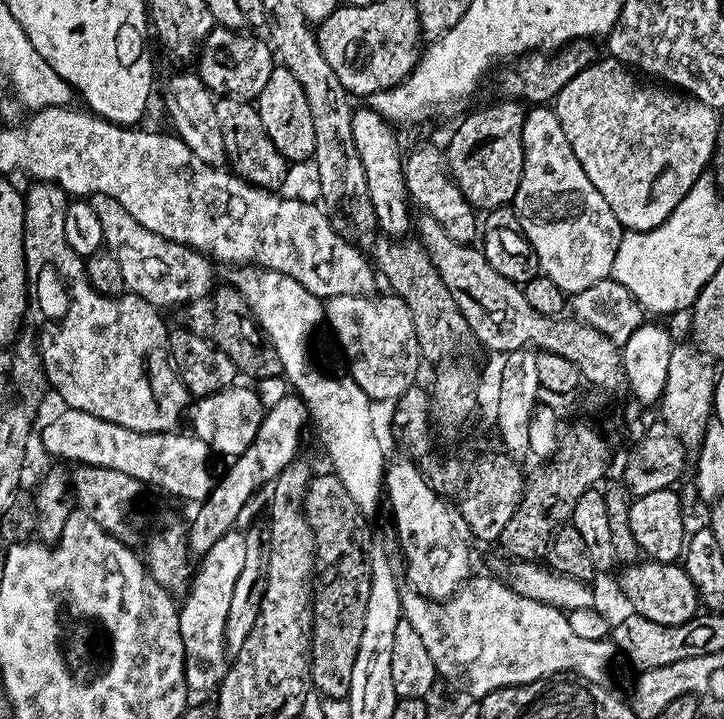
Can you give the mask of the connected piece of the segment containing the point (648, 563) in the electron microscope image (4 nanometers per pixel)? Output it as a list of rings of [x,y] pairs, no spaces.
[[[641,559],[632,562],[620,576],[620,592],[628,599],[633,613],[662,626],[678,626],[692,620],[701,611],[700,596],[696,593],[690,574],[679,563],[659,564],[657,560]]]

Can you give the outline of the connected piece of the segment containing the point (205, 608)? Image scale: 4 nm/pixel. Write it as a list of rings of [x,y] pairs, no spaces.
[[[230,531],[212,545],[203,557],[201,566],[190,582],[190,587],[179,609],[179,632],[184,648],[184,673],[191,691],[210,690],[219,687],[228,665],[228,653],[224,643],[226,617],[239,573],[246,562],[246,534]]]

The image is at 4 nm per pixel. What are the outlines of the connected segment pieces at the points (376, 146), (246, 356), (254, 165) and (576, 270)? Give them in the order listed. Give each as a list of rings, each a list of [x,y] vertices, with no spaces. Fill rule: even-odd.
[[[367,106],[357,107],[353,111],[352,126],[354,146],[358,146],[358,158],[362,158],[362,166],[366,170],[366,186],[374,206],[376,227],[393,242],[405,239],[413,231],[414,212],[410,207],[408,187],[404,181],[404,160],[402,152],[400,156],[400,144],[396,141],[397,129]]]
[[[231,286],[217,287],[211,294],[187,305],[187,327],[194,334],[206,337],[214,346],[221,348],[234,362],[237,373],[253,376],[256,380],[272,380],[282,373],[282,362],[269,342],[268,337],[260,331],[260,325],[252,317],[252,311],[243,296]]]
[[[226,96],[217,99],[216,109],[218,122],[222,122],[222,142],[226,142],[231,171],[259,188],[279,189],[279,184],[288,176],[290,164],[280,153],[278,146],[270,142],[270,134],[266,134],[266,126],[262,126],[260,111],[256,109],[255,103]]]
[[[532,106],[527,109],[522,126],[522,142],[524,143],[524,169],[522,182],[516,191],[514,207],[522,230],[534,246],[540,259],[540,270],[548,276],[565,294],[575,294],[595,283],[611,277],[614,266],[614,254],[618,254],[618,246],[622,229],[618,218],[614,218],[614,210],[598,194],[594,182],[586,178],[586,170],[574,158],[574,150],[570,150],[570,142],[566,142],[566,133],[562,130],[562,122],[558,122],[555,111],[548,106]]]

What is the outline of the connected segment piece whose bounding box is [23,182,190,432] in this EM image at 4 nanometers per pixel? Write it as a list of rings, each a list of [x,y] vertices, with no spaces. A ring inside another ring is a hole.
[[[36,182],[29,192],[23,193],[24,198],[24,266],[26,279],[28,281],[28,307],[30,309],[30,320],[36,323],[35,335],[38,337],[40,349],[40,360],[44,363],[44,379],[65,400],[64,404],[74,410],[86,411],[88,414],[97,415],[106,422],[114,422],[120,426],[129,427],[130,430],[140,432],[175,432],[181,427],[180,419],[185,419],[190,408],[190,393],[176,372],[172,364],[172,358],[168,355],[168,333],[169,325],[164,325],[161,309],[156,305],[146,302],[141,296],[125,294],[123,296],[103,296],[88,281],[85,257],[74,254],[70,250],[70,242],[66,242],[66,210],[70,203],[70,196],[59,187],[57,183]]]

